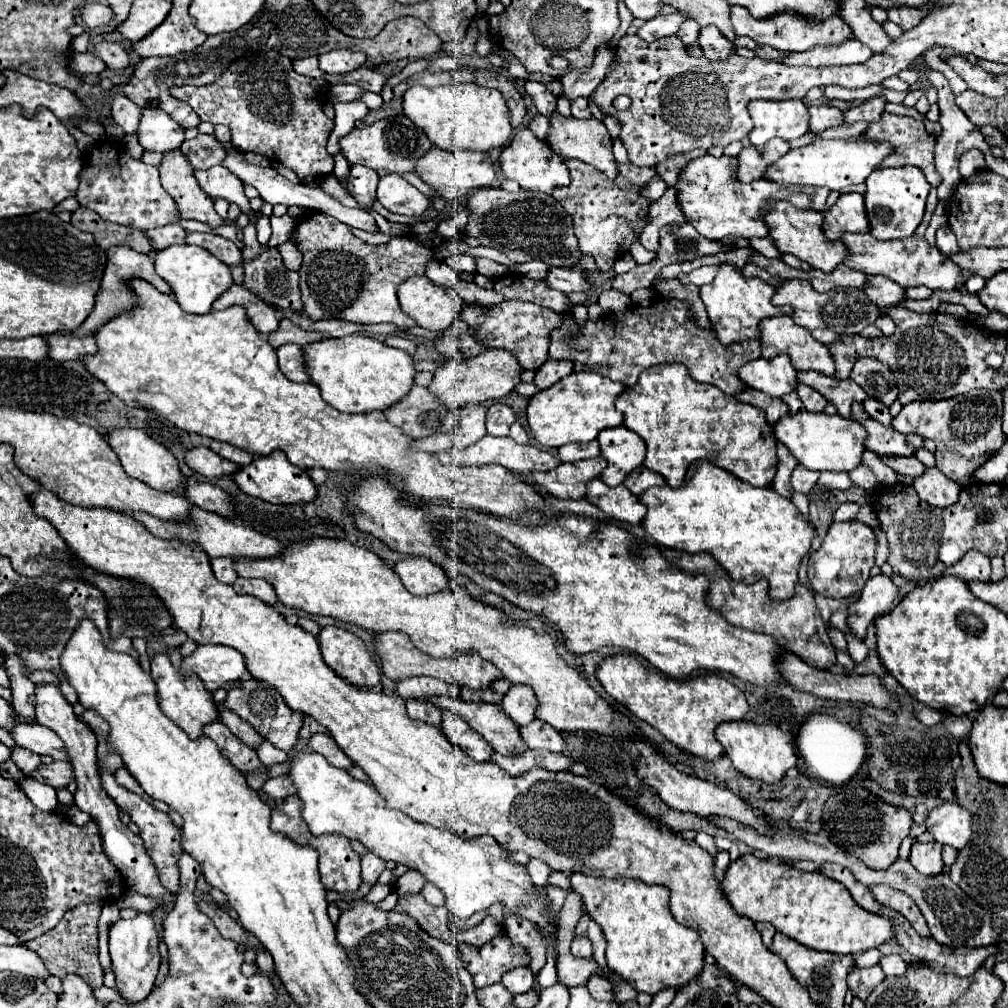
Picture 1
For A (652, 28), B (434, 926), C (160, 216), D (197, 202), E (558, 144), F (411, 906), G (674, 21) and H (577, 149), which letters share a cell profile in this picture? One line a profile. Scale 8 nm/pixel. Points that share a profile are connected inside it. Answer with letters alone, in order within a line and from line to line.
A G
B F
C
D
E H

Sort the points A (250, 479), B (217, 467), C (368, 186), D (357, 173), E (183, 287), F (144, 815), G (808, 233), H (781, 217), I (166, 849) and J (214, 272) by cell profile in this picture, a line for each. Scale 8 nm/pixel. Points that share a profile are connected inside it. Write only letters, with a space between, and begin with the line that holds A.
A
B
C D
E J
F I
G H

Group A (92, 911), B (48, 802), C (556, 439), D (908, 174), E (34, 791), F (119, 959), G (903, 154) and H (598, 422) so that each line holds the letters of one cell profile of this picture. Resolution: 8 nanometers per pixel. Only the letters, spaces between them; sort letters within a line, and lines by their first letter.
A
B E
C H
D
F
G

